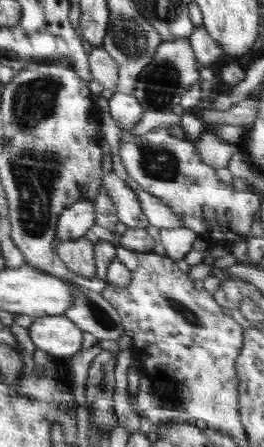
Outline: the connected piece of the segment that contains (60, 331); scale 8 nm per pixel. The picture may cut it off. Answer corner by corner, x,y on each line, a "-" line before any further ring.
65,315
35,318
28,328
36,349
57,358
73,356
82,350
83,330

